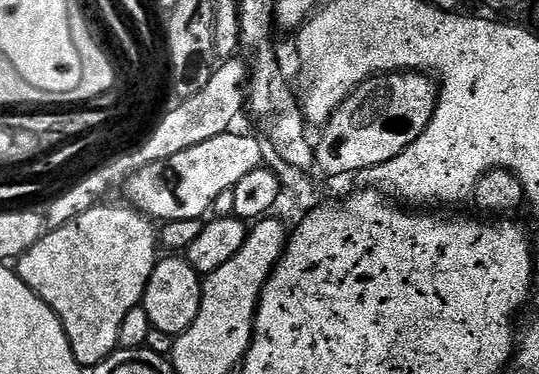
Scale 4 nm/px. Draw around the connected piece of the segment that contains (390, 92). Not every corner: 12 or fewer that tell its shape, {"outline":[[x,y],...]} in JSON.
{"outline":[[422,72],[376,74],[318,131],[317,170],[370,172],[433,120]]}

